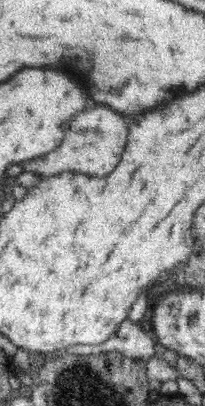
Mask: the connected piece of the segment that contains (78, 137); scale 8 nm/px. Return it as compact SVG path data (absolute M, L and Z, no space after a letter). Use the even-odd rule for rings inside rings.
M97 105L93 109L87 109L79 115L74 115L66 122L64 131L63 141L53 151L23 162L21 164L23 171L31 172L40 179L63 172L83 173L91 177L101 177L101 175L107 175L107 173L113 171L113 167L119 163L121 153L123 153L125 143L127 143L125 117L117 111L107 109L105 105Z

